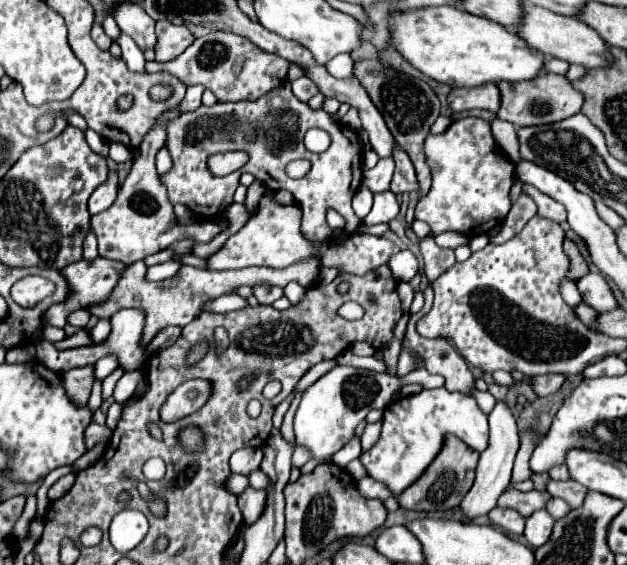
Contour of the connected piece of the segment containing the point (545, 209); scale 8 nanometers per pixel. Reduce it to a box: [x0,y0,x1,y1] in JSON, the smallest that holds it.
[523,183,567,223]

